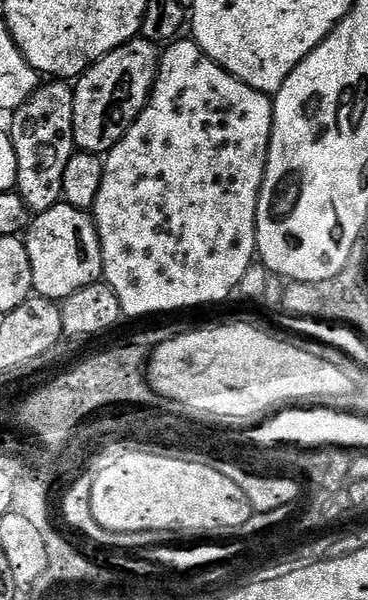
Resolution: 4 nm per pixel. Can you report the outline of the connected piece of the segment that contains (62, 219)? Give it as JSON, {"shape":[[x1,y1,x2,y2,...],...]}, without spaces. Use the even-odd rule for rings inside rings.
{"shape":[[60,203,49,211,34,214,25,230,29,264,32,267,32,287,38,296,61,303,73,291,96,284,103,275,101,243,94,220,84,210]]}

